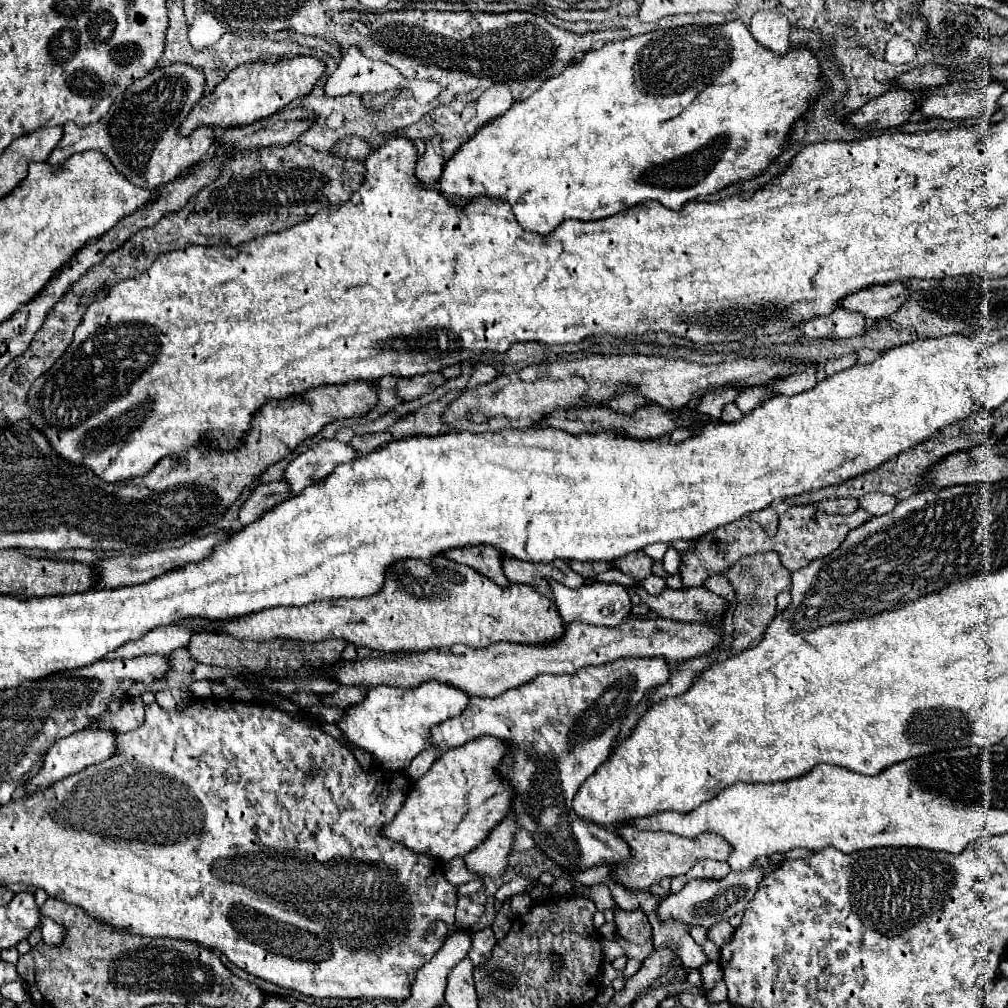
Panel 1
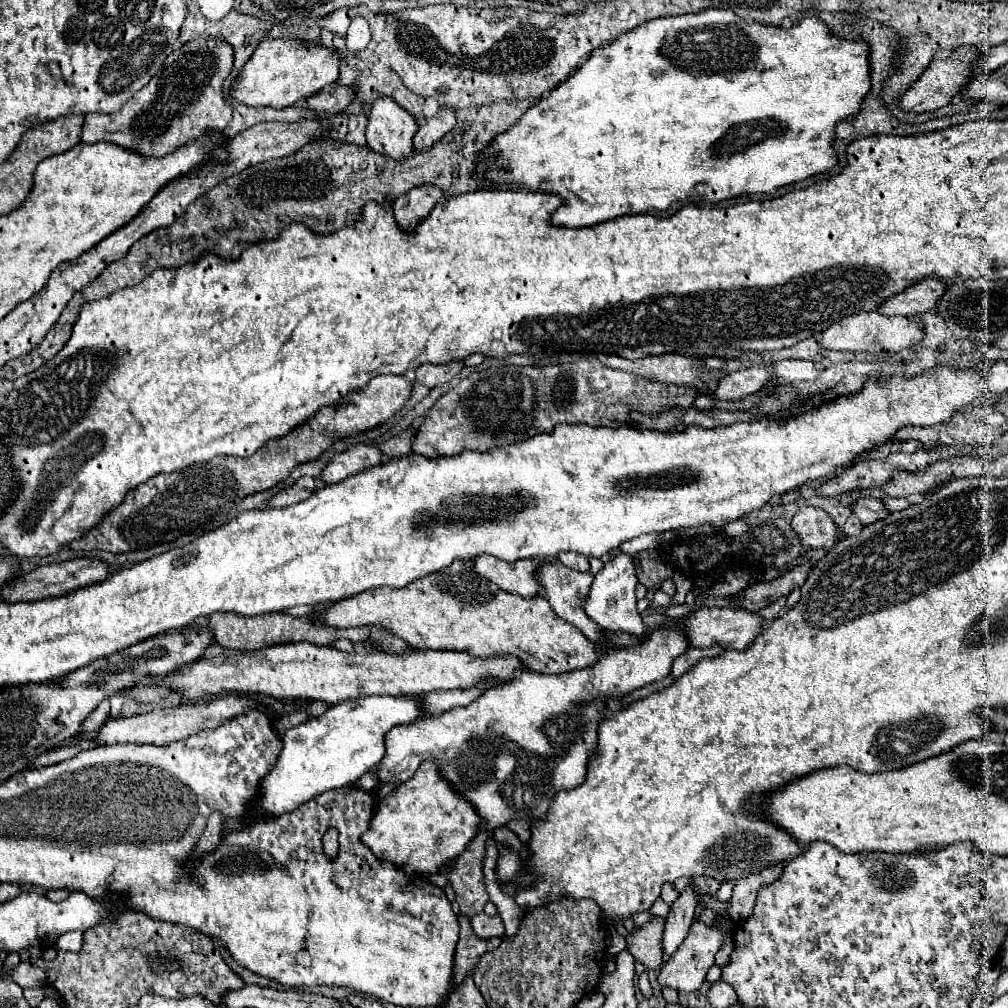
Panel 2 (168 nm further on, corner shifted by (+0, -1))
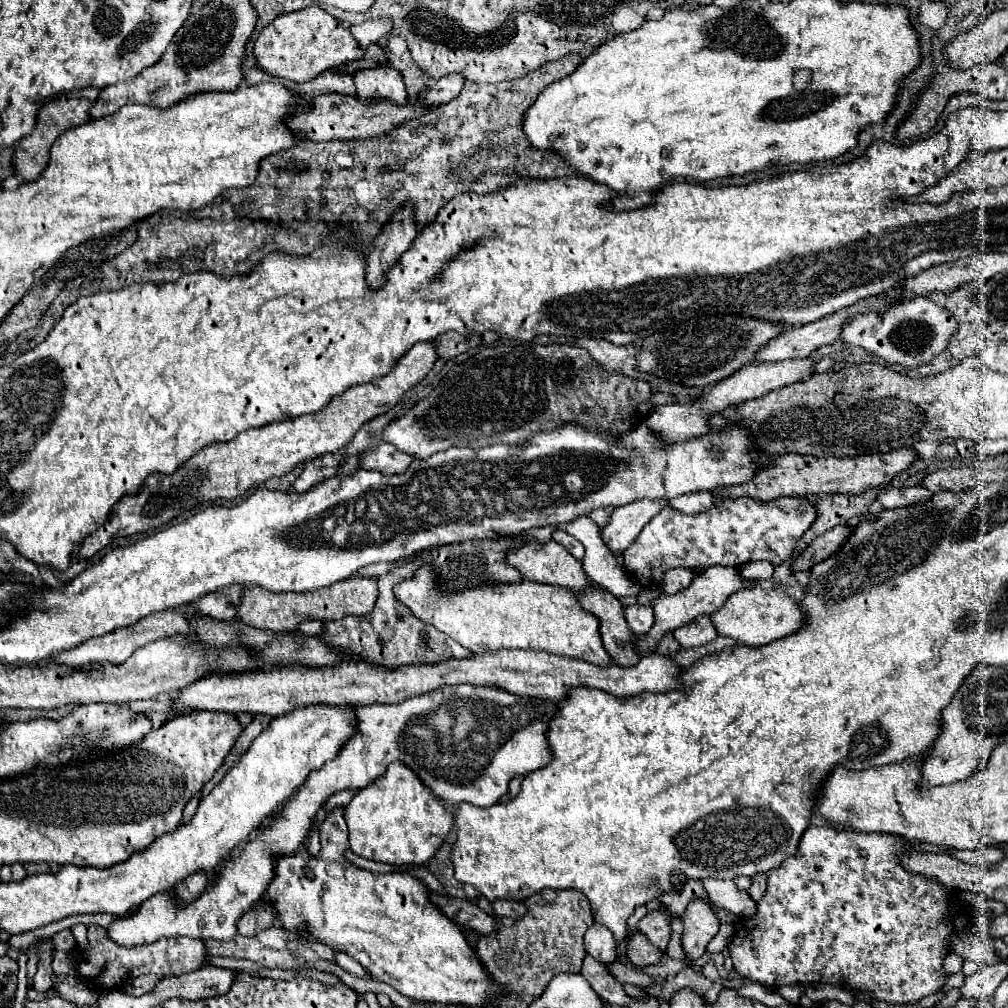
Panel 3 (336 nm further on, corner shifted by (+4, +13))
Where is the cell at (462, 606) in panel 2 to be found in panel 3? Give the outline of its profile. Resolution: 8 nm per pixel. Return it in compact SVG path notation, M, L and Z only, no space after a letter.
M424 564L412 578L406 578L394 586L394 596L418 620L448 634L474 654L504 648L532 652L546 650L558 656L580 658L596 666L612 664L612 658L606 654L600 640L598 620L580 608L578 596L572 590L526 580L514 584L482 584L462 592L450 592L442 586L442 576Z

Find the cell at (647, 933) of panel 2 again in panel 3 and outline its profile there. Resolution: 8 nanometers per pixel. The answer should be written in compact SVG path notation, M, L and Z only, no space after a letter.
M634 932L634 934L630 934L630 940L626 944L626 956L630 958L630 962L634 962L638 966L648 966L648 964L660 962L662 950L656 948L654 944L650 944L646 940L646 936L642 936L642 932Z

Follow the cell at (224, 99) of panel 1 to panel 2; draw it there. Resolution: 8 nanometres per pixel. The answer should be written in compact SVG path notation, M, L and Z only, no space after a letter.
M276 38L276 40L264 40L252 54L252 58L246 62L238 78L232 82L230 94L232 98L240 100L248 106L274 106L274 108L286 108L294 106L302 98L310 98L318 94L322 88L334 84L340 74L340 54L332 48L314 44L314 42L302 42L296 38Z

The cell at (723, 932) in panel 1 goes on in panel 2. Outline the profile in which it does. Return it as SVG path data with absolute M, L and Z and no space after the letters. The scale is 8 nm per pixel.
M694 922L690 926L690 932L686 936L686 940L682 942L682 946L670 956L670 960L662 966L660 974L658 974L658 982L664 986L672 986L676 990L686 990L686 992L694 992L702 986L708 968L714 964L714 954L718 952L718 948L722 946L724 940L724 930L716 928L716 926L706 926L702 922Z

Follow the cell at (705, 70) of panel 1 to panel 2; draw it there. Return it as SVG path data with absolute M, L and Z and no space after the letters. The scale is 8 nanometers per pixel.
M702 10L698 14L682 14L672 18L656 18L644 22L636 30L618 36L610 46L596 50L590 58L570 76L564 84L552 90L548 96L530 108L510 132L500 134L490 150L484 154L484 162L478 164L478 176L486 176L498 184L524 184L536 192L554 192L564 198L564 204L552 214L554 226L586 228L596 226L626 214L652 214L658 218L674 216L682 206L706 206L712 202L728 200L742 194L770 194L780 186L796 184L816 174L830 172L838 164L834 152L836 124L848 120L860 112L864 96L870 90L870 48L864 38L844 38L828 30L826 22L816 16L806 16L792 28L768 26L760 22L746 22L730 10Z

